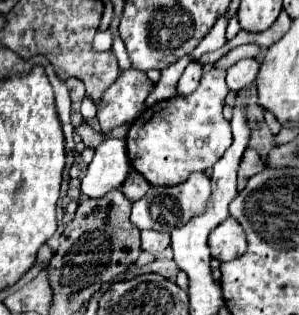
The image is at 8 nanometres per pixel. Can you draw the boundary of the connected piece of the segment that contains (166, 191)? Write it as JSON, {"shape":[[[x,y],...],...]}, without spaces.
{"shape":[[[193,173],[185,183],[175,187],[151,187],[147,195],[133,203],[131,211],[131,223],[137,229],[155,229],[155,231],[167,231],[171,233],[177,227],[183,227],[191,217],[197,217],[207,207],[211,195],[211,177],[205,173]]]}

